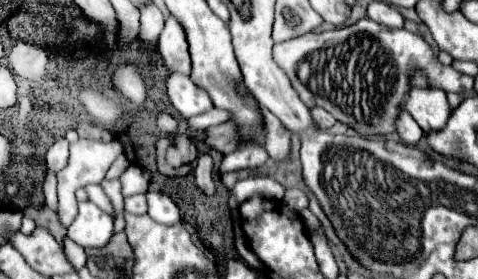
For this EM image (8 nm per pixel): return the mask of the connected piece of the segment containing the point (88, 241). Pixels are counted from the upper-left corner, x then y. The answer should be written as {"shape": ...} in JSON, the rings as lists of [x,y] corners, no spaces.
{"shape":[[[87,201],[87,203],[79,203],[79,215],[77,219],[71,223],[71,227],[67,229],[67,237],[73,239],[77,245],[81,247],[103,247],[113,235],[113,217],[109,217],[107,213],[103,213],[95,203]]]}

